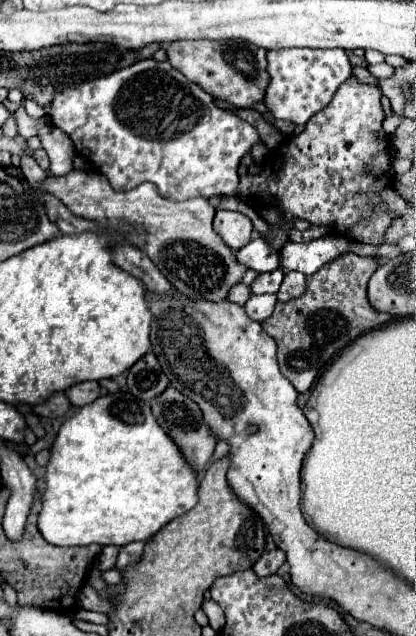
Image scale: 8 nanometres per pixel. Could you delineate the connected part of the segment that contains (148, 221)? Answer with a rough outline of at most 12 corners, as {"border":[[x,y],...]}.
{"border":[[74,169],[44,189],[74,215],[120,229],[180,295],[224,301],[246,267],[204,197],[116,191]]}

